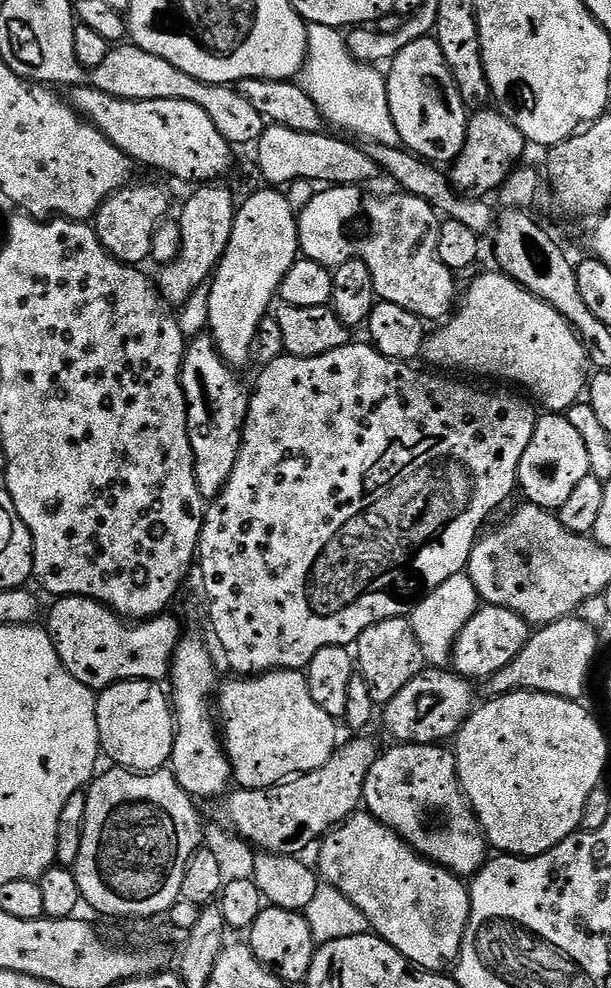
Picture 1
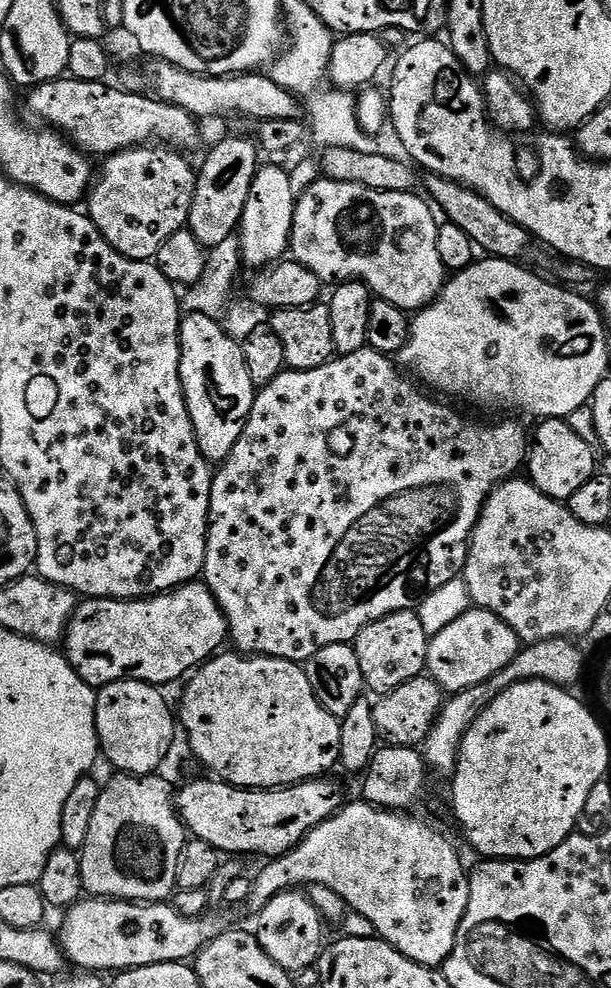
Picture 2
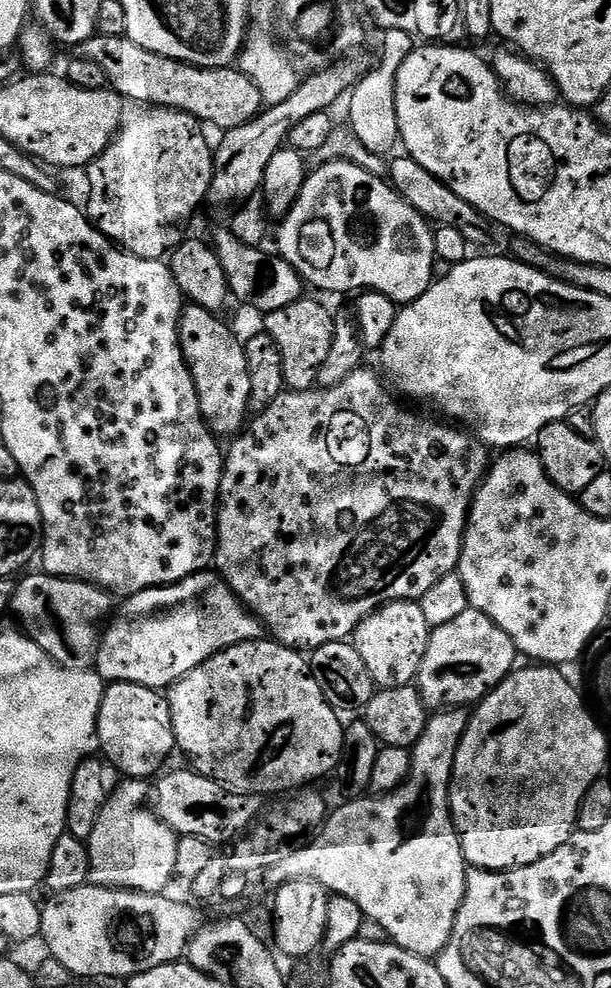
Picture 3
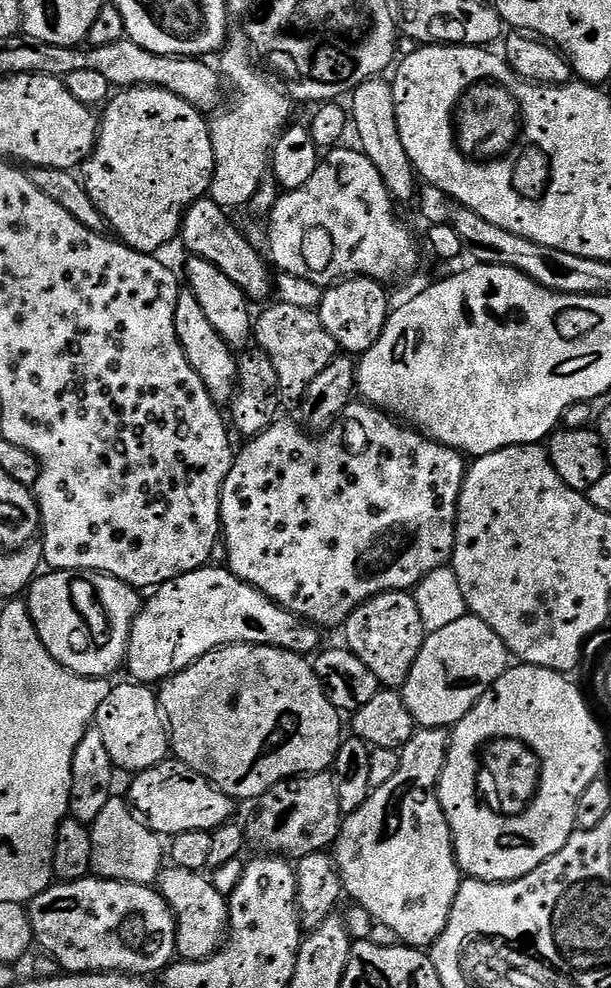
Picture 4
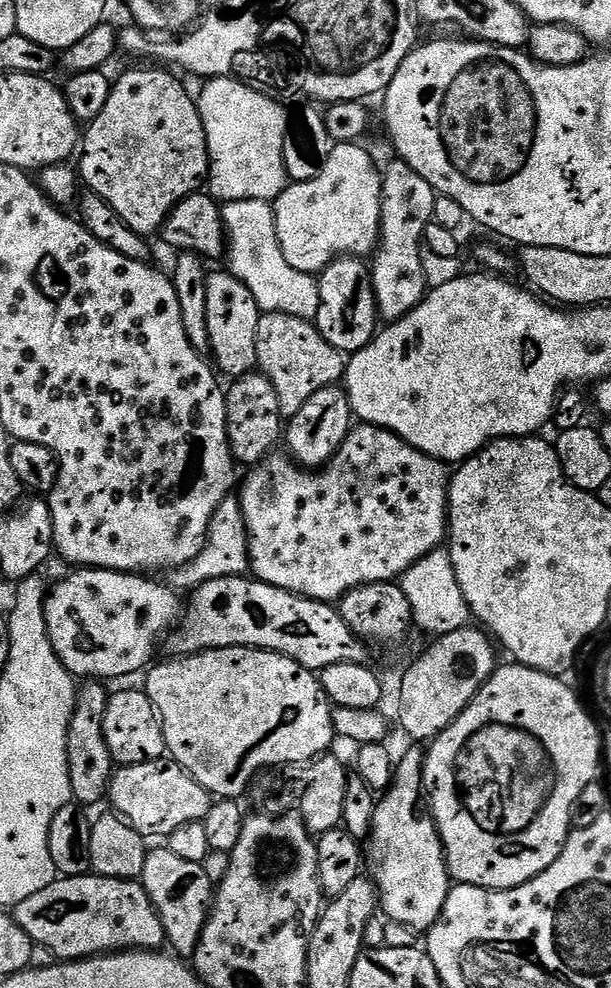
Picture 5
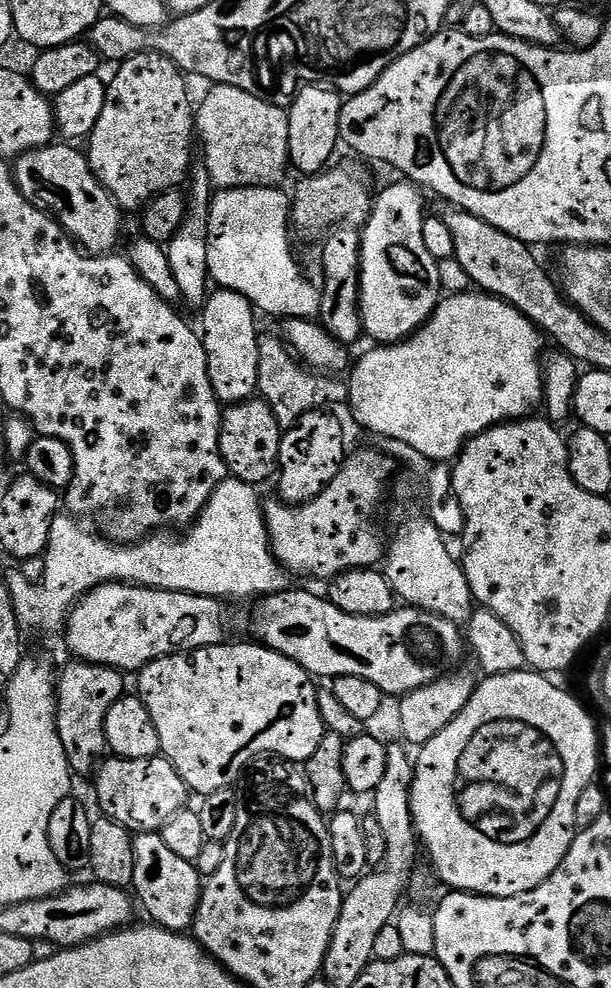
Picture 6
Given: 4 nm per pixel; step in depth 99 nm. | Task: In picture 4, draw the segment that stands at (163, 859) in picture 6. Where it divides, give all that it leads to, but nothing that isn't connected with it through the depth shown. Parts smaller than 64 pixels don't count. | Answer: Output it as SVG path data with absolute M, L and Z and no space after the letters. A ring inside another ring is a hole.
M168 866L158 877L158 891L176 917L176 956L181 961L205 960L222 947L228 932L228 902L211 879L199 872Z

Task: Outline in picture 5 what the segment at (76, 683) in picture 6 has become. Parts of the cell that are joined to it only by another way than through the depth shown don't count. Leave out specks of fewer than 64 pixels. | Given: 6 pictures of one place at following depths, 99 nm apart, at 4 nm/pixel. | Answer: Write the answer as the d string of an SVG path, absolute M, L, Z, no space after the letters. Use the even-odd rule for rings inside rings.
M84 682L76 694L74 714L70 718L68 731L68 769L70 770L70 790L72 799L81 806L96 804L108 795L108 784L112 780L114 761L106 746L104 719L110 695L109 689L100 682Z

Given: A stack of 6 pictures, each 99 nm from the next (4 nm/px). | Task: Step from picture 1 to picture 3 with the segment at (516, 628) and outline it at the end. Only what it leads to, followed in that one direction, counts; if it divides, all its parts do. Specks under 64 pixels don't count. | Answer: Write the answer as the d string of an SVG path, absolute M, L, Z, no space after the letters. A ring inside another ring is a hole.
M469 610L458 614L454 622L446 622L446 626L432 630L414 684L425 709L472 706L512 675L517 667L516 660L518 653L510 634L506 634L506 630L499 628L486 614Z

